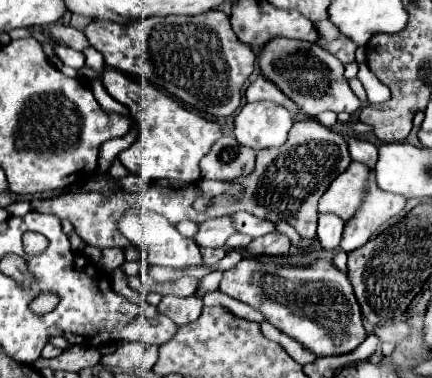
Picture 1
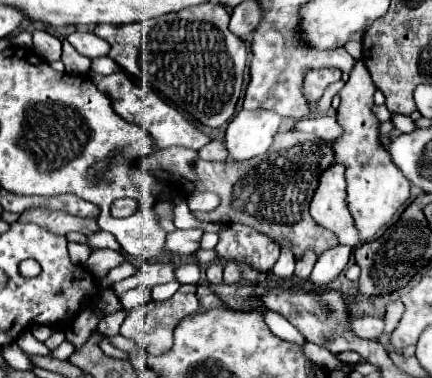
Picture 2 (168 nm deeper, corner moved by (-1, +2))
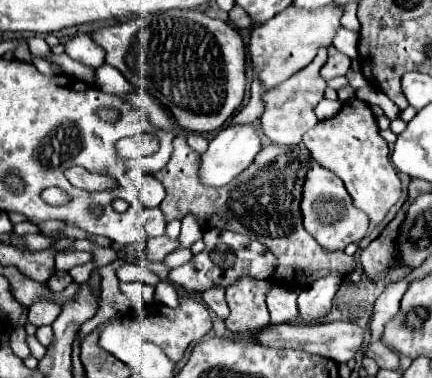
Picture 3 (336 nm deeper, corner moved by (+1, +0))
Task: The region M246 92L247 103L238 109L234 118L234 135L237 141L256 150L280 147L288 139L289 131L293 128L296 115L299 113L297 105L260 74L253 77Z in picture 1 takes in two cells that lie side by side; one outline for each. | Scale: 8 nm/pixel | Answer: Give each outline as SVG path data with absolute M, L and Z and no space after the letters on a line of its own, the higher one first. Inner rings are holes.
M260 74L253 77L246 92L246 100L249 103L272 101L279 103L279 105L286 106L286 109L289 109L294 115L299 113L297 105L295 105L293 101L290 101L289 97L284 96L276 85L270 84L270 81L265 80Z
M272 101L247 102L235 115L237 141L256 150L283 145L296 119L286 106Z

